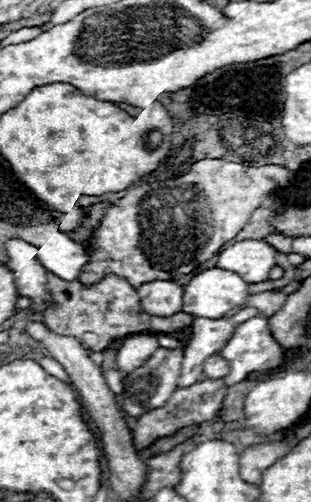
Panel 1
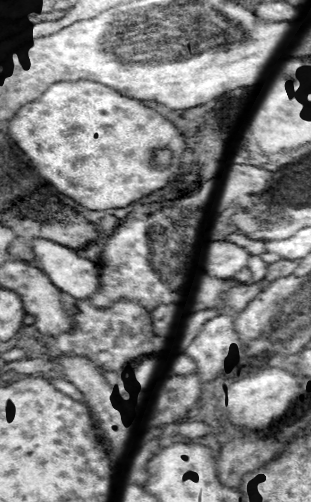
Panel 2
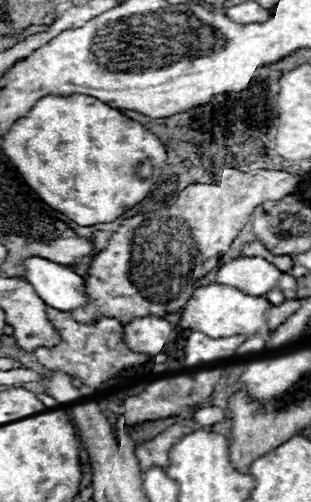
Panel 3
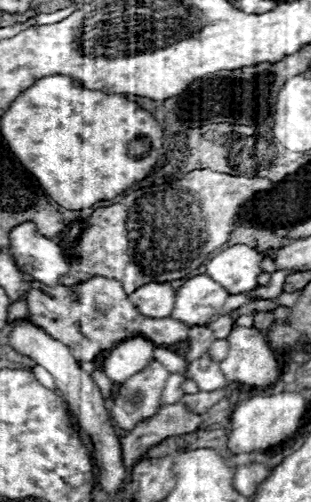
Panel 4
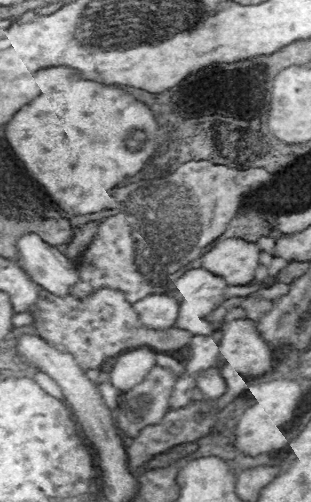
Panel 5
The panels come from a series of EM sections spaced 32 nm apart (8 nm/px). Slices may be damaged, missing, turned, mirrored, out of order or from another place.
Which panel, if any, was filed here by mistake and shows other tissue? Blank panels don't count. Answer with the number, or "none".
none

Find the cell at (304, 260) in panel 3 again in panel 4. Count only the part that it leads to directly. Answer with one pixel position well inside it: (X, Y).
(310, 253)

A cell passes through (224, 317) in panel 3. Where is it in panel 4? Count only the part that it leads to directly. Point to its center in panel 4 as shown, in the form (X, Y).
(196, 301)

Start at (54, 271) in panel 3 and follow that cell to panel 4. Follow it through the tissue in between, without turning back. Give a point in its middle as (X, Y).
(39, 257)

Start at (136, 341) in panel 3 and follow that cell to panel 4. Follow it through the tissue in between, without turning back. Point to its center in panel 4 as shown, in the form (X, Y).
(156, 299)

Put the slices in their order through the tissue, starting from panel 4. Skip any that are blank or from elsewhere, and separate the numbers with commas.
4, 5, 1, 2, 3

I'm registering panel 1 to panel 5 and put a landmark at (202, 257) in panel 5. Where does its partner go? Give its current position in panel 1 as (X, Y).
(217, 256)

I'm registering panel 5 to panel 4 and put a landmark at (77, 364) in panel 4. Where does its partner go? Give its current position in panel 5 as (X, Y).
(82, 372)

